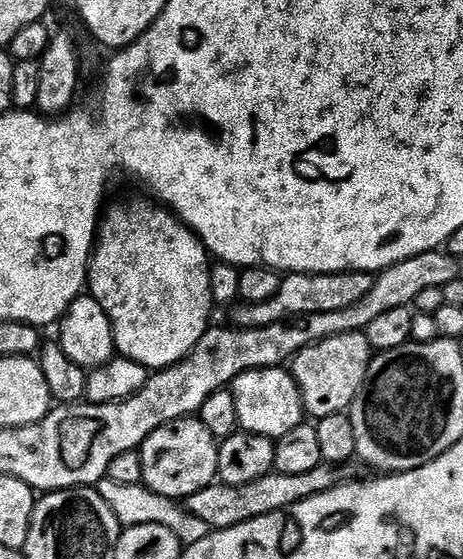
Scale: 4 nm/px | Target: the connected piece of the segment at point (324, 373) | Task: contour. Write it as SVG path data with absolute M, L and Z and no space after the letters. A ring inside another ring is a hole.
M348 329L343 335L329 335L302 348L292 360L292 374L302 391L302 406L315 420L343 414L357 400L370 368L372 348L361 330Z

